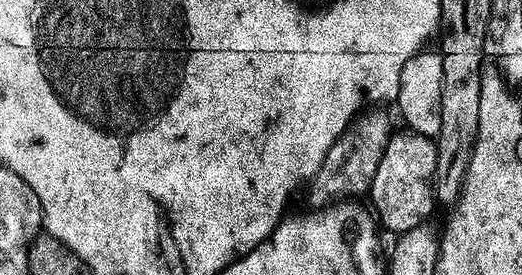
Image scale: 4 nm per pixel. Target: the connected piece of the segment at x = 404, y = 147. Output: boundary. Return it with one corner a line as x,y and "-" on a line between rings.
402,132
396,137
395,134
388,136
381,163
377,163
377,175
373,175
369,190
371,205
379,216
378,224
383,224
392,235
407,233
422,226
426,217
437,209
433,188
438,157
436,142
420,133

